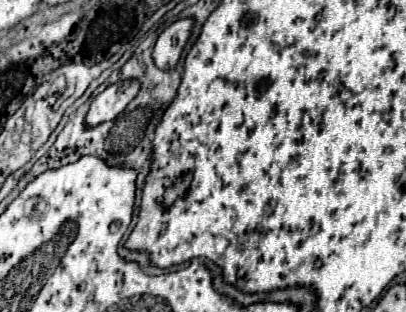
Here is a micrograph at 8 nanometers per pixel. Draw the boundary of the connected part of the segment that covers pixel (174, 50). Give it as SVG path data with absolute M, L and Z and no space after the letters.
M180 18L174 24L170 24L168 28L164 28L164 32L158 36L156 46L154 46L154 62L156 66L160 66L162 70L174 70L182 50L190 38L194 26L194 18Z

